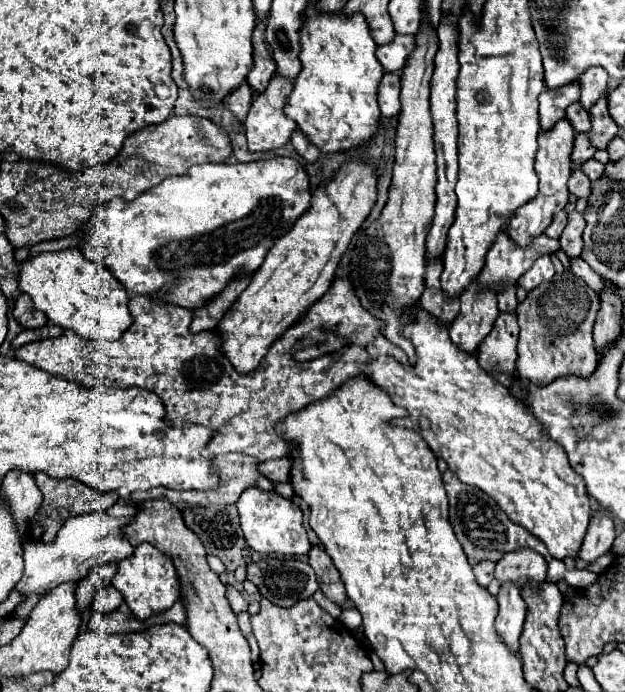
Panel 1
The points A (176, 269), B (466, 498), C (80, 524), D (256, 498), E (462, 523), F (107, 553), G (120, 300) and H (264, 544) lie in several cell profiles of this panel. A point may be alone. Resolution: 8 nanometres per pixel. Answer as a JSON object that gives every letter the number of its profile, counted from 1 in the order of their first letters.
{"A":1,"B":2,"C":3,"D":4,"E":2,"F":3,"G":5,"H":4}

